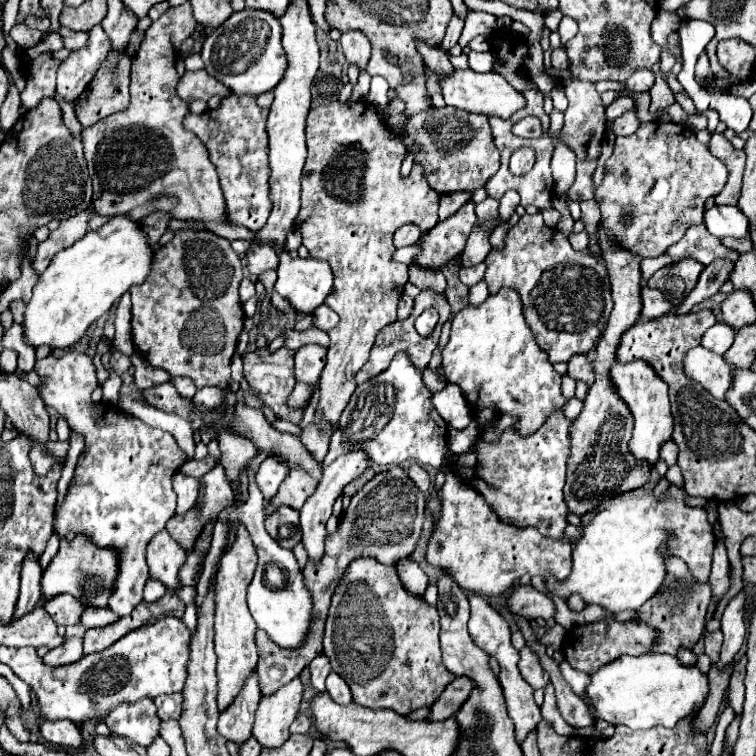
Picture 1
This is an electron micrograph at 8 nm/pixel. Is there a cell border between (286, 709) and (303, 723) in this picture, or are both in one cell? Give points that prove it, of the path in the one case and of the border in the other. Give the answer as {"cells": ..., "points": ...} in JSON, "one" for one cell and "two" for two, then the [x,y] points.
{"cells":"two","points":[[291,735],[289,729],[292,725],[292,722],[294,722],[294,720],[296,719],[297,713],[299,711]]}

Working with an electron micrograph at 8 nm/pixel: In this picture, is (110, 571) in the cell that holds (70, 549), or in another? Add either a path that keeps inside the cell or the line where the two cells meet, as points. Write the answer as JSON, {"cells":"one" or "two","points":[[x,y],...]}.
{"cells":"one","points":[[88,567]]}

